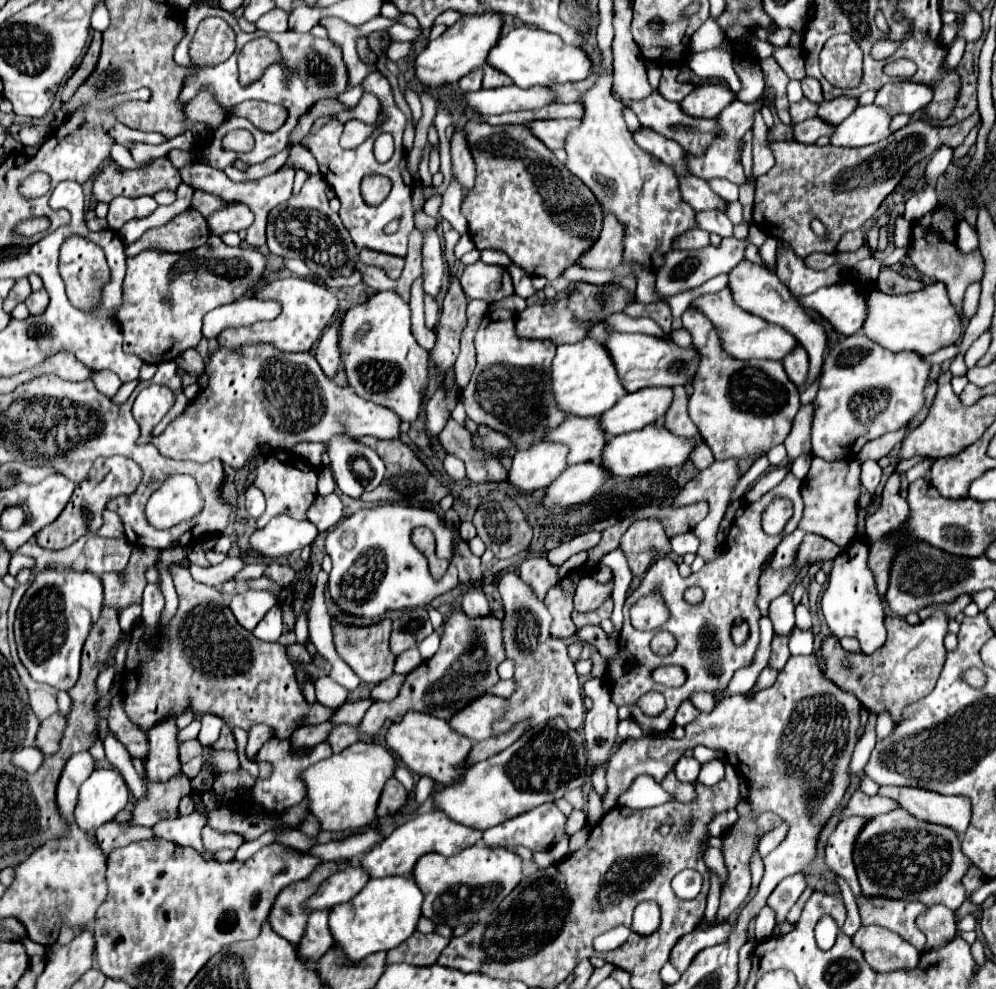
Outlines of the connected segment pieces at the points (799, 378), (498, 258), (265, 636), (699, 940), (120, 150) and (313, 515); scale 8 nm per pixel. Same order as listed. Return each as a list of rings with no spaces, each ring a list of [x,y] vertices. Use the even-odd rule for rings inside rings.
[[[795,347],[795,351],[791,351],[789,355],[785,355],[785,357],[781,359],[781,363],[783,363],[789,379],[791,379],[797,387],[801,387],[801,385],[805,383],[805,379],[807,379],[807,369],[809,369],[807,351],[805,351],[803,347]]]
[[[481,251],[481,261],[483,263],[495,263],[495,265],[501,265],[501,267],[507,267],[511,263],[511,259],[507,255],[503,255],[501,251]]]
[[[275,605],[265,617],[263,621],[255,627],[253,635],[261,641],[277,641],[281,637],[283,631],[283,617],[281,617],[281,607]]]
[[[723,923],[721,927],[717,925],[715,929],[707,929],[707,931],[701,931],[701,929],[695,929],[687,935],[683,935],[677,945],[673,947],[671,951],[671,957],[669,957],[669,963],[675,965],[675,969],[679,973],[683,973],[687,967],[689,967],[689,961],[703,949],[703,947],[709,947],[709,945],[717,945],[721,941],[725,941],[725,937],[729,935],[731,927],[729,923]]]
[[[115,144],[111,148],[111,158],[122,168],[125,169],[139,169],[149,165],[152,161],[144,163],[135,163],[131,153],[125,147]]]
[[[337,493],[319,495],[319,499],[315,499],[315,503],[313,503],[313,507],[309,507],[307,517],[319,529],[321,535],[327,533],[329,529],[333,529],[343,519],[343,503],[341,503],[339,495]]]

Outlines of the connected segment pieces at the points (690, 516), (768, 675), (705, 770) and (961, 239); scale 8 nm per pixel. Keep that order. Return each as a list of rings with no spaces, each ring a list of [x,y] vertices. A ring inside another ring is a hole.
[[[701,501],[691,507],[681,507],[681,509],[659,507],[653,511],[655,513],[647,513],[645,517],[657,517],[657,519],[665,521],[665,531],[669,537],[673,537],[673,535],[681,535],[681,533],[691,531],[701,519],[705,519],[709,513],[709,505],[705,501]]]
[[[766,667],[760,673],[755,685],[748,693],[757,693],[763,689],[766,689],[774,684],[778,675],[778,671],[770,667]]]
[[[713,761],[713,763],[707,763],[707,765],[701,767],[697,783],[705,785],[705,787],[713,787],[713,785],[717,785],[723,779],[725,779],[725,767],[723,767],[723,763]]]
[[[961,221],[957,225],[955,235],[957,235],[957,245],[959,245],[959,249],[963,253],[971,253],[971,251],[979,249],[979,239],[977,239],[977,235],[973,233],[973,229],[965,221]]]

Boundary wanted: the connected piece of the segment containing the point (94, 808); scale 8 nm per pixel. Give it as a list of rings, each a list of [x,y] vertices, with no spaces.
[[[95,769],[91,773],[91,777],[79,787],[79,797],[77,797],[77,809],[75,809],[75,823],[87,831],[93,833],[97,831],[103,823],[111,821],[121,809],[125,809],[129,801],[129,789],[121,777],[121,773],[117,773],[117,769]]]

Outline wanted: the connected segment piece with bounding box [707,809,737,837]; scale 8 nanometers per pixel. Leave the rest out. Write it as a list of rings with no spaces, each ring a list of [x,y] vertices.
[[[729,809],[729,811],[723,811],[723,813],[719,813],[711,823],[709,823],[709,835],[713,835],[713,837],[721,837],[721,835],[726,830],[726,819],[727,824],[734,823],[734,815],[737,815],[737,811],[735,809]]]

